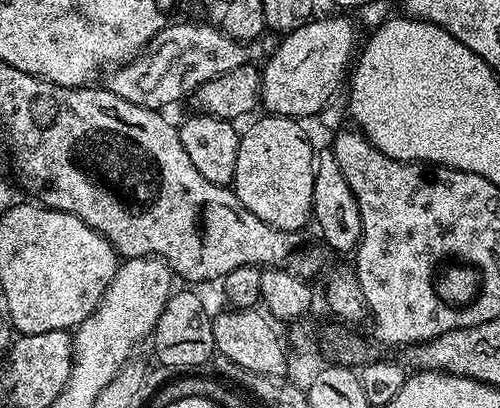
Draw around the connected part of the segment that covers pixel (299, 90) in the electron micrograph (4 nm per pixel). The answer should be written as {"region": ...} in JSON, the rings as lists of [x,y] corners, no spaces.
{"region":[[[323,16],[320,20],[308,20],[280,40],[283,41],[272,50],[267,65],[261,68],[259,98],[262,111],[273,116],[318,117],[331,102],[331,96],[340,91],[339,83],[342,80],[344,83],[348,75],[349,65],[357,52],[355,28],[343,16]]]}

